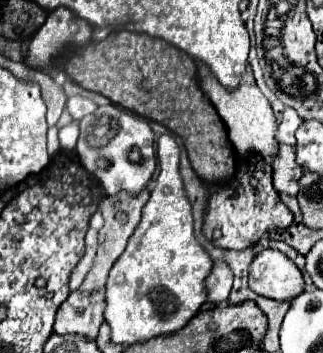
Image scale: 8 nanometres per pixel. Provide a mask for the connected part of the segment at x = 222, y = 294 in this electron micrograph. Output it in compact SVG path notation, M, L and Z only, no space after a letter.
M217 260L205 284L209 290L209 302L213 304L225 302L233 288L233 272L229 272L229 264L225 264L223 260Z

